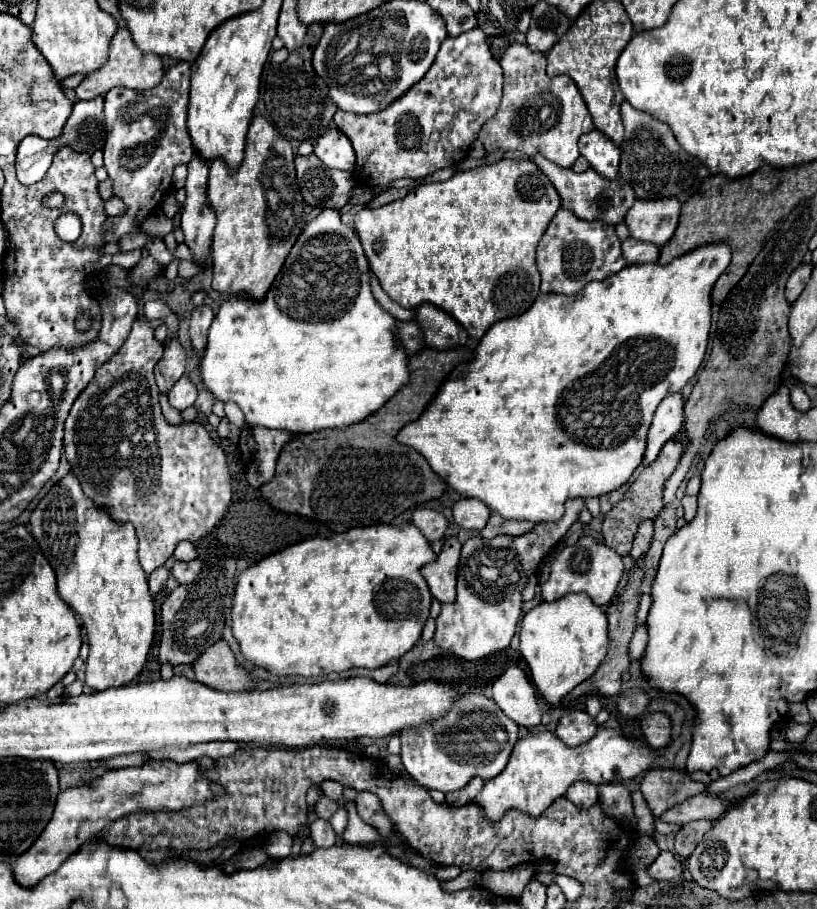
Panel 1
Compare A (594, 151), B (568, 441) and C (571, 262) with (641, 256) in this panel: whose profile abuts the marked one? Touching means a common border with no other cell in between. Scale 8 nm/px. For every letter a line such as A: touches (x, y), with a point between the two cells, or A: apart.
A: apart
B: touches (642, 263)
C: touches (622, 254)

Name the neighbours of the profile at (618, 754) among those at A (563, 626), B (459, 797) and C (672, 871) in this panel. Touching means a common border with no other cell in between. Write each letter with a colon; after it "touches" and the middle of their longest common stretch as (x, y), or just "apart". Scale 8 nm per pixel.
A: apart
B: touches (480, 792)
C: apart

